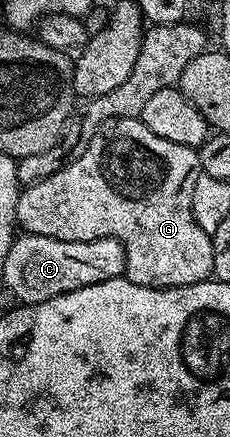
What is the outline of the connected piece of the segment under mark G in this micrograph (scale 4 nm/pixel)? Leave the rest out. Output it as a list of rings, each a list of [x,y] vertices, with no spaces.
[[[141,118],[111,119],[92,137],[88,149],[80,153],[78,159],[70,159],[59,171],[52,173],[52,177],[44,177],[44,181],[23,186],[18,193],[18,214],[16,223],[27,235],[40,237],[56,237],[56,241],[96,241],[97,239],[115,239],[126,254],[125,278],[131,279],[136,285],[145,287],[183,287],[193,283],[207,282],[214,274],[214,254],[212,253],[212,237],[196,225],[196,217],[192,217],[192,189],[196,185],[196,177],[202,174],[202,166],[198,160],[197,150],[188,145],[176,145],[176,141],[164,141],[164,137],[156,137],[148,125],[142,123]]]

